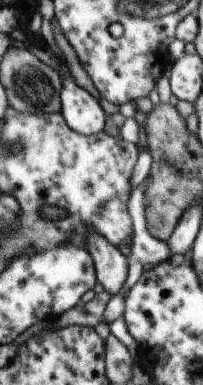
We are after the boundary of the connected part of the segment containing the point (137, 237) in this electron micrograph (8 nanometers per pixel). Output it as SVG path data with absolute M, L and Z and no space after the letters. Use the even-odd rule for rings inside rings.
M146 177L140 184L131 188L131 207L133 208L132 222L134 230L132 231L132 247L130 253L125 256L127 263L139 261L139 263L149 263L155 265L166 261L171 256L168 245L153 237L150 231L146 228L144 218L144 192L149 186L149 177Z

